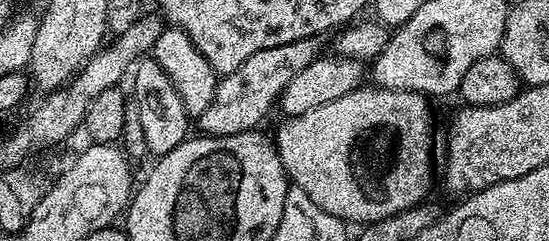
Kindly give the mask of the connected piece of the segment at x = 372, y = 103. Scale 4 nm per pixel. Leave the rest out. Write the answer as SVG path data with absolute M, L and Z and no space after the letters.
M361 85L355 91L346 93L346 97L338 97L335 101L330 101L326 105L318 105L318 109L310 109L310 113L302 113L285 118L284 124L280 127L280 132L274 135L276 152L280 154L280 160L284 166L284 171L288 174L289 180L295 186L306 189L310 199L326 213L344 220L345 224L365 225L376 221L382 221L391 215L402 213L412 206L423 203L429 198L428 190L432 187L432 167L428 164L428 150L432 147L432 111L428 108L429 96L419 95L416 91L399 91L398 89L386 89L375 85Z

